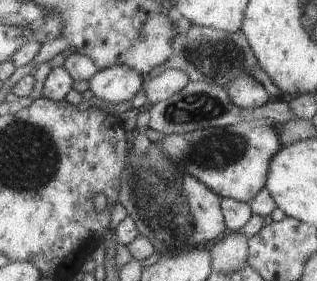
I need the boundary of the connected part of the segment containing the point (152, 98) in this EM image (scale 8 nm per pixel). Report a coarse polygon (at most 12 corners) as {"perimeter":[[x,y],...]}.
{"perimeter":[[173,68],[143,80],[146,106],[181,91],[188,75]]}

